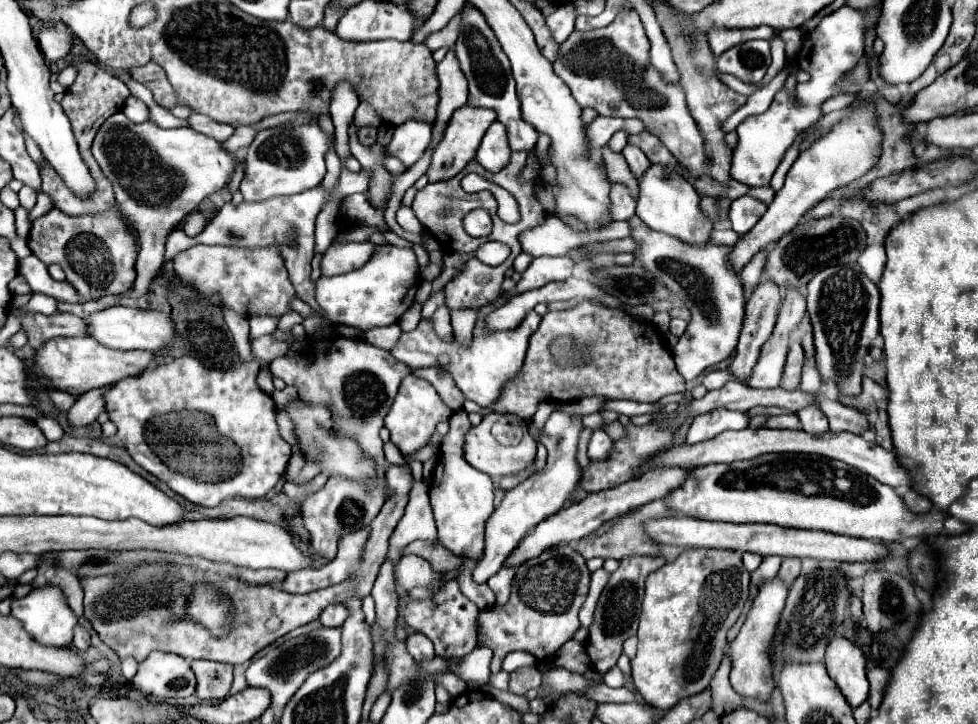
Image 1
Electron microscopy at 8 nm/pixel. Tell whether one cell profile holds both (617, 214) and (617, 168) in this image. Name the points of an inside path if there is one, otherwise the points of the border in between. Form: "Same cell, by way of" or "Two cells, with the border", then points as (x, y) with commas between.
Two cells, with the border (611, 185), (623, 183), (624, 186), (628, 187), (630, 194), (636, 199)

